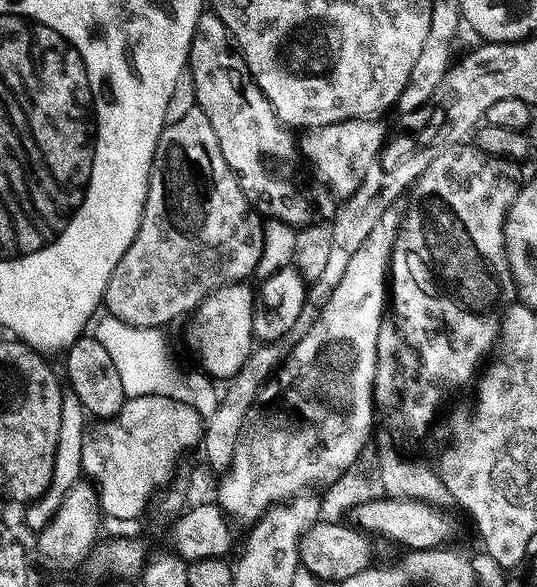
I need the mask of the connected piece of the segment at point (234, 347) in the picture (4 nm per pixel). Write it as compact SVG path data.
M232 282L229 286L213 290L189 319L191 322L186 330L186 342L211 379L231 379L250 356L252 351L250 317L254 311L252 303L255 291L251 287L249 290L248 287L249 285L241 282Z

